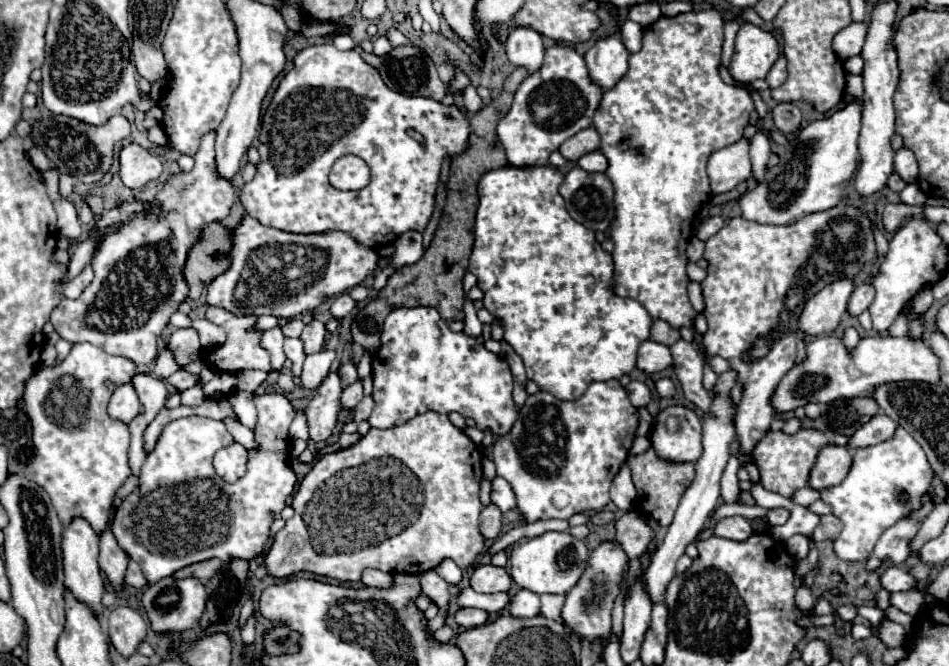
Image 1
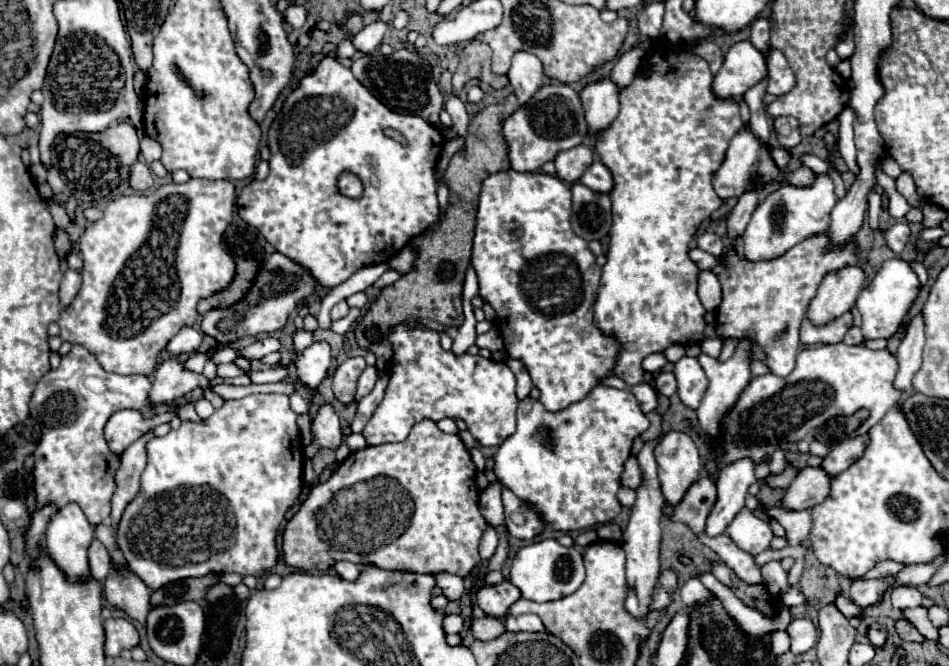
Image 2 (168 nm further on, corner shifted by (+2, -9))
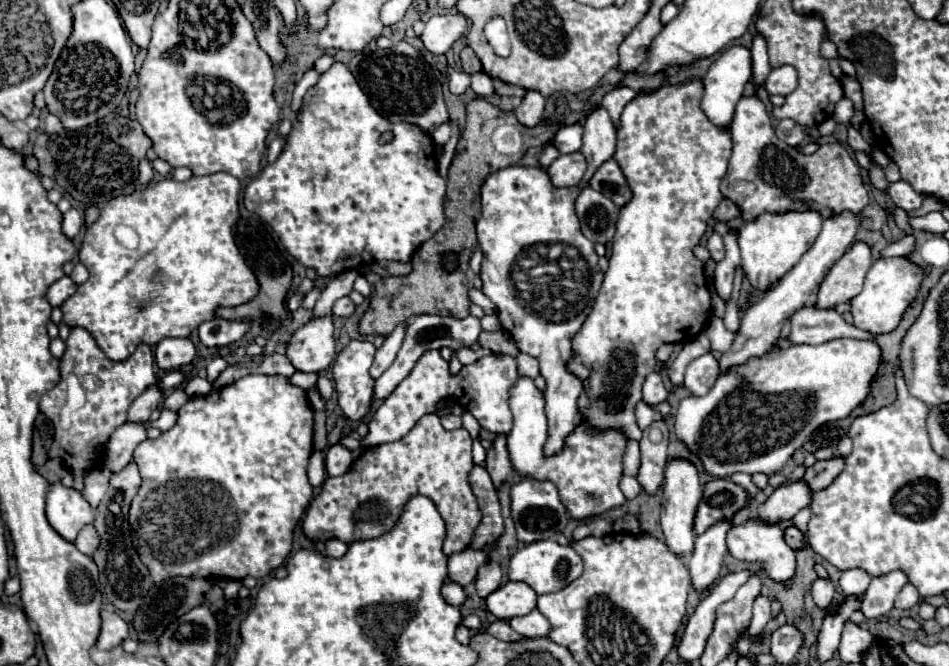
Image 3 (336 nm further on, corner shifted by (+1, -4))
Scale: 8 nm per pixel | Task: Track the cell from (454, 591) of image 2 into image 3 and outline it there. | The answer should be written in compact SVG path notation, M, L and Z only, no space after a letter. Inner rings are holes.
M464 550L456 552L448 558L448 576L452 582L458 582L460 586L466 586L474 580L480 564L484 564L490 558L488 552L476 552L476 550Z

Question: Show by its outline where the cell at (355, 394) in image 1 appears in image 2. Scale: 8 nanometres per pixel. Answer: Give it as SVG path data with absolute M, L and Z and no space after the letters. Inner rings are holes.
M367 367L363 373L361 373L361 377L359 377L359 381L357 381L357 393L355 393L355 401L361 401L373 387L375 387L375 383L377 383L377 375L375 375L375 367Z

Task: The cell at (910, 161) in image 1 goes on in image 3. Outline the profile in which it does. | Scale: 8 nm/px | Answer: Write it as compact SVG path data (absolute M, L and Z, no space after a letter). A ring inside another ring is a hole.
M902 180L890 184L888 194L890 194L894 206L896 206L896 208L902 208L902 210L906 210L906 212L912 212L912 210L916 210L916 208L922 206L922 196L920 196L918 192L914 192L914 190L912 190L906 182L902 182Z

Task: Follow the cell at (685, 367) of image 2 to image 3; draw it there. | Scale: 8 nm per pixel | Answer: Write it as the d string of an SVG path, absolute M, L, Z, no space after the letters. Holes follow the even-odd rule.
M708 352L708 354L704 354L704 356L700 356L700 358L696 358L694 362L688 364L686 376L684 376L684 386L694 396L704 396L704 394L710 392L718 374L720 374L720 364Z

